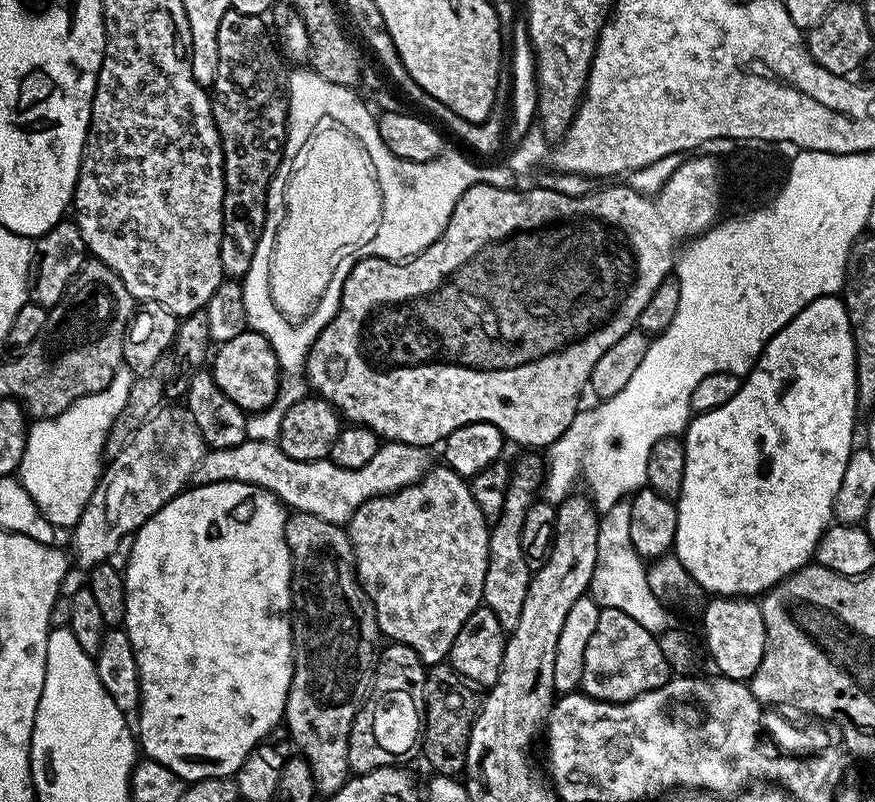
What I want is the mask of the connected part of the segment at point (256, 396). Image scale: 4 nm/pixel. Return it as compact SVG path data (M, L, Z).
M245 330L236 338L221 343L215 349L210 371L226 398L230 398L230 402L234 402L245 414L270 407L278 400L282 388L282 373L272 348L272 340L259 330Z

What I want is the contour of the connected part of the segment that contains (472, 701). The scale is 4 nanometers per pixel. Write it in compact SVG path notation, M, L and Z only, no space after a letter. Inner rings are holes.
M445 662L434 664L427 669L424 678L424 734L422 753L428 759L433 773L442 776L459 777L464 772L468 757L470 730L480 713L481 697L476 697L477 689L459 676L452 665Z

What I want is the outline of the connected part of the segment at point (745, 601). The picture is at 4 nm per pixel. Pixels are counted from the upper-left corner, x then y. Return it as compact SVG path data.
M712 596L702 609L704 616L704 644L716 663L715 671L728 680L751 681L752 675L762 662L762 654L766 650L766 622L762 622L762 610L759 603L752 598L738 596Z

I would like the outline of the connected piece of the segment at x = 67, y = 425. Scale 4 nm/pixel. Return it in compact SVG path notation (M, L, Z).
M121 366L114 378L110 378L110 386L78 398L78 402L62 410L62 414L49 420L36 420L29 427L18 479L22 486L26 486L26 494L34 498L38 510L42 510L44 517L56 529L71 530L82 518L82 510L86 510L100 482L100 459L106 456L108 432L114 426L114 418L118 418L126 397L130 395L133 379L131 370Z

